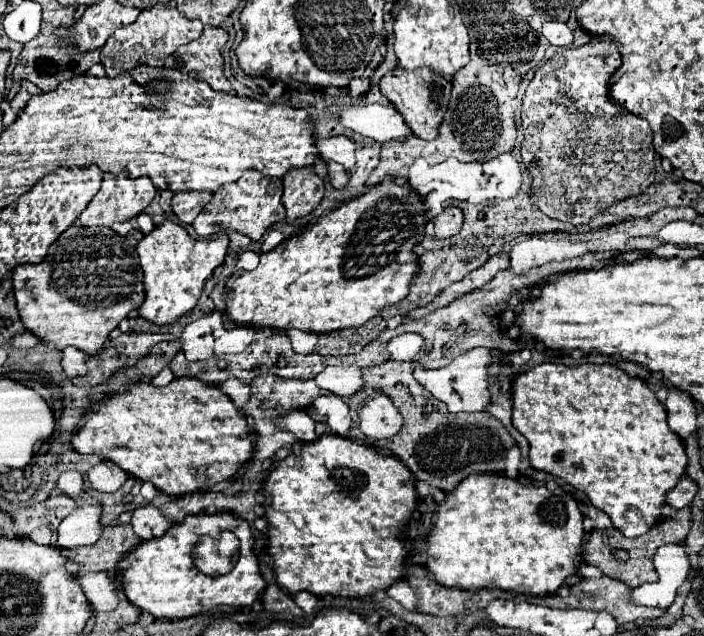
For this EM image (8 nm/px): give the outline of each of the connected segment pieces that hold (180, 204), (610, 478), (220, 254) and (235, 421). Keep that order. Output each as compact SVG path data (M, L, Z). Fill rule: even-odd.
M180 191L172 197L172 211L182 223L192 223L210 201L210 197L212 195L204 191Z
M542 363L522 375L518 375L514 379L514 387L512 387L512 401L514 401L514 415L512 415L512 423L514 427L528 439L530 443L530 465L538 471L546 471L552 473L556 477L562 477L564 481L568 481L570 485L574 485L576 489L582 489L594 507L602 509L614 523L614 527L618 527L626 537L638 537L644 535L648 529L652 529L654 525L658 525L664 517L662 517L662 507L666 505L666 493L670 489L674 489L678 485L678 481L684 477L686 473L686 465L688 465L688 457L684 453L684 443L682 439L670 431L668 423L666 423L666 409L664 405L656 399L656 395L648 389L648 385L636 377L626 375L622 369L614 367L614 365L578 365L578 367L566 367L566 365L552 365L552 363Z
M164 221L138 243L136 251L140 255L146 289L146 299L138 309L140 317L156 325L166 325L182 317L198 303L206 279L210 279L214 269L224 263L228 251L228 237L220 235L218 239L204 241L192 239L184 227L172 221Z
M190 377L174 379L166 387L136 383L130 385L126 393L116 393L100 401L94 411L82 417L82 427L72 433L72 447L78 453L102 455L132 477L150 481L158 491L176 497L198 493L200 489L212 487L220 481L230 481L254 455L254 441L250 439L250 427L244 413L236 409L232 399L218 387L210 387L204 381Z

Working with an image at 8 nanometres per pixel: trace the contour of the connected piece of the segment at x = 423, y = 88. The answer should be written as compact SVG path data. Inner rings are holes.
M396 67L392 73L386 73L380 81L382 95L400 111L400 115L404 117L406 125L414 131L414 135L426 141L432 141L438 135L438 125L442 123L442 117L448 109L450 89L452 89L450 81L424 67L416 71L406 71L402 67Z

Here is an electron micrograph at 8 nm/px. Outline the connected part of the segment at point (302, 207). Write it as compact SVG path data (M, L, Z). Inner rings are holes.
M292 169L284 175L282 205L286 209L286 223L310 215L324 195L324 181L314 169Z

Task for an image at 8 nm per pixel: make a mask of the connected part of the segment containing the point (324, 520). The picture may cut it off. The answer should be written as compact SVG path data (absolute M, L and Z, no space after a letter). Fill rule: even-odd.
M322 435L318 441L304 443L300 455L290 453L286 459L278 461L278 465L268 473L268 479L264 483L264 499L266 499L264 517L268 521L268 541L270 541L268 553L274 559L274 573L276 573L278 585L282 589L286 589L290 595L296 595L300 591L308 591L316 597L322 597L322 595L368 597L368 595L374 595L376 591L386 591L390 585L394 585L396 581L406 577L408 551L404 549L404 543L402 543L402 529L412 521L412 513L417 510L418 493L414 475L396 457L384 457L374 447L364 445L364 443L356 443L352 439L344 439L338 435Z

